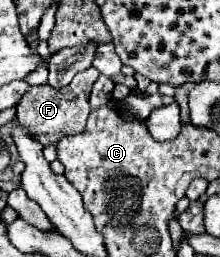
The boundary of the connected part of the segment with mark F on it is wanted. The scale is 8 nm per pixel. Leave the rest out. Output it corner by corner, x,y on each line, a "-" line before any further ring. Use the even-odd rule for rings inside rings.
87,68
83,72
79,72
73,82
65,88
51,88
49,84
43,86
31,86
27,90
27,94
23,94
21,102
17,104
17,120
29,128
29,132
43,144
57,144
63,136
73,136
73,134
81,134
85,130
85,122
87,116
91,112
91,104
89,104
89,94
91,94
91,86
93,82
99,78
99,70
97,68

